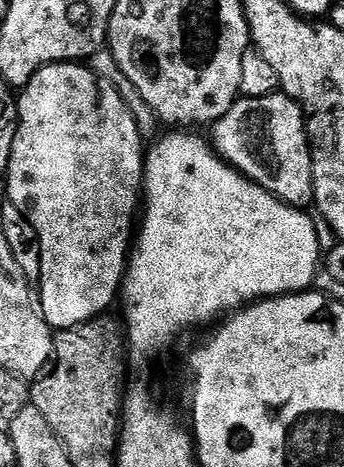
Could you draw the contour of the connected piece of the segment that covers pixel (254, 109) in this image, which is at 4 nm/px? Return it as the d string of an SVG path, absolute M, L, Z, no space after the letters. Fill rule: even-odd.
M275 93L268 97L240 97L213 124L212 146L231 167L260 185L291 207L306 209L314 202L314 178L310 138L306 135L306 118L297 99Z

